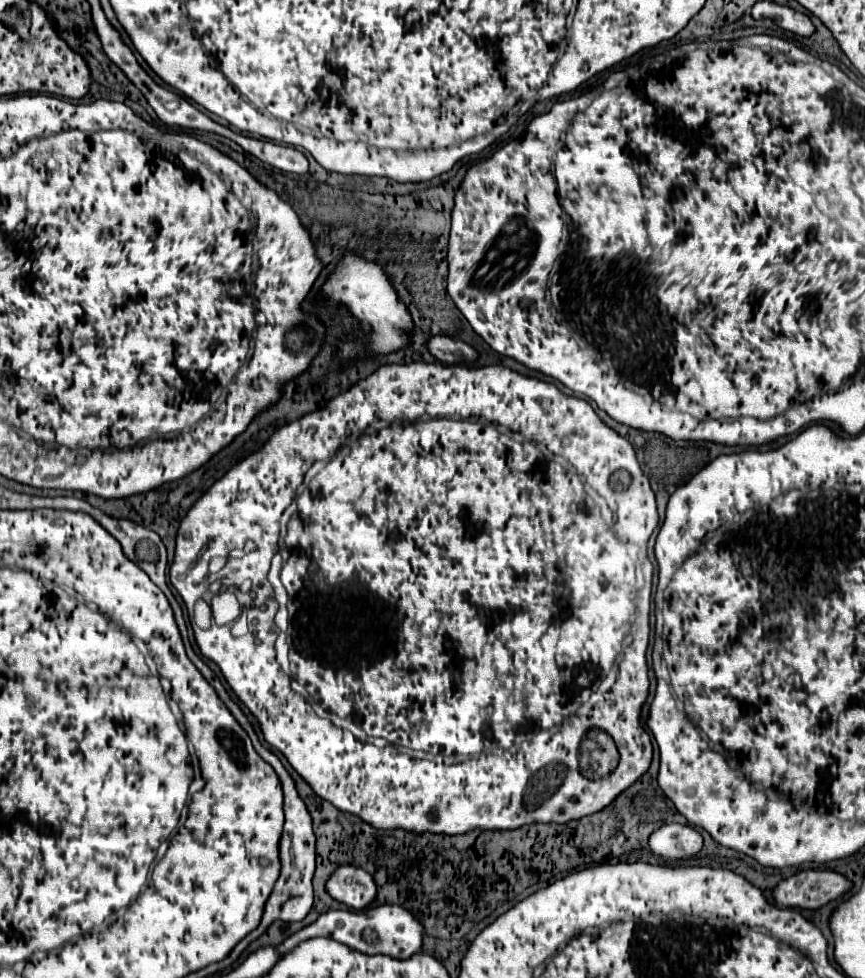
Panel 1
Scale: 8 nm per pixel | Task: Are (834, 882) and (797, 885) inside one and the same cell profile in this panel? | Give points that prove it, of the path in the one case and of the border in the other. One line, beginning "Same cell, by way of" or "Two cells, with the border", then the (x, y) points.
Same cell, by way of (816, 884)

